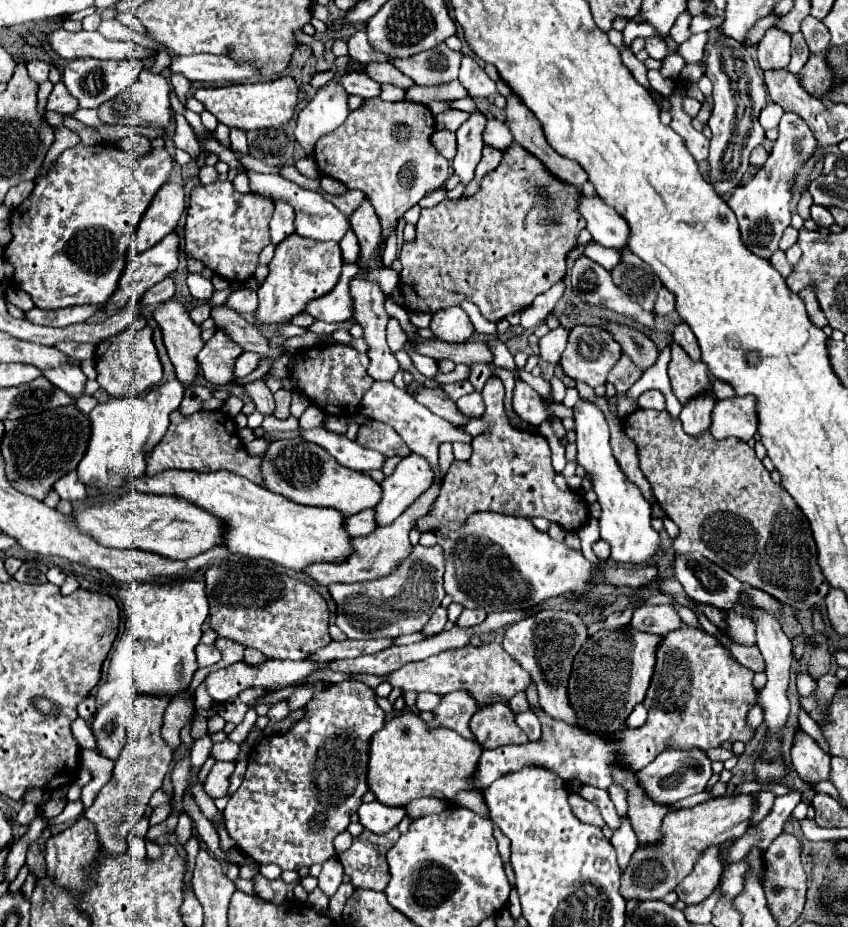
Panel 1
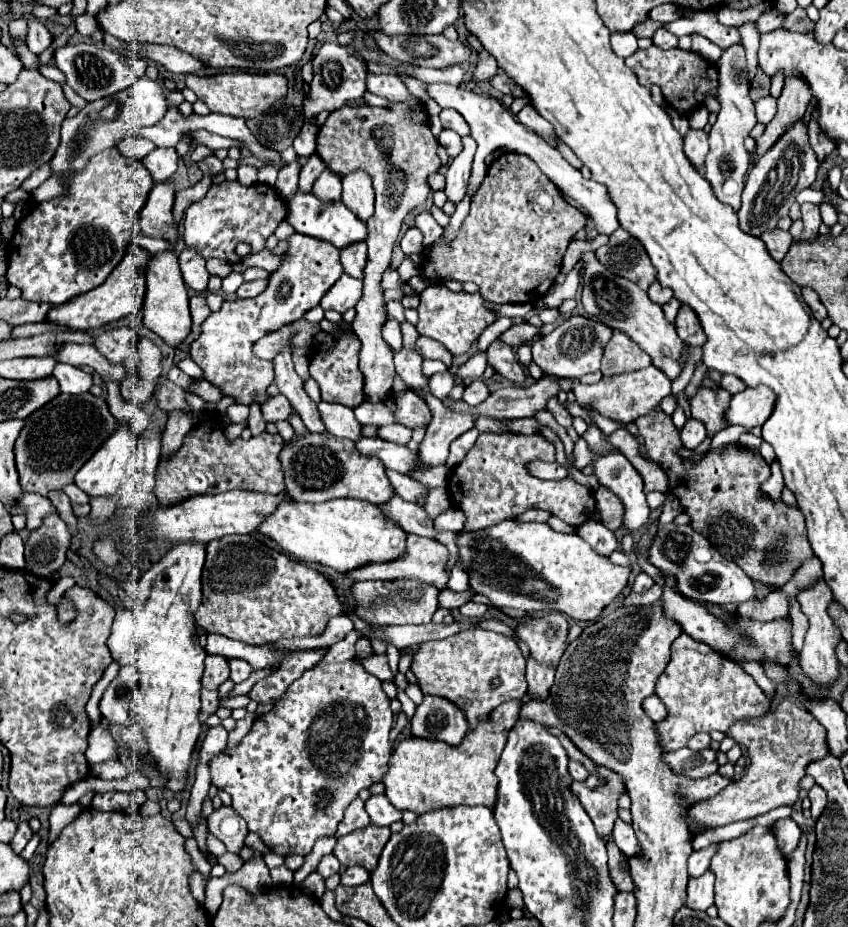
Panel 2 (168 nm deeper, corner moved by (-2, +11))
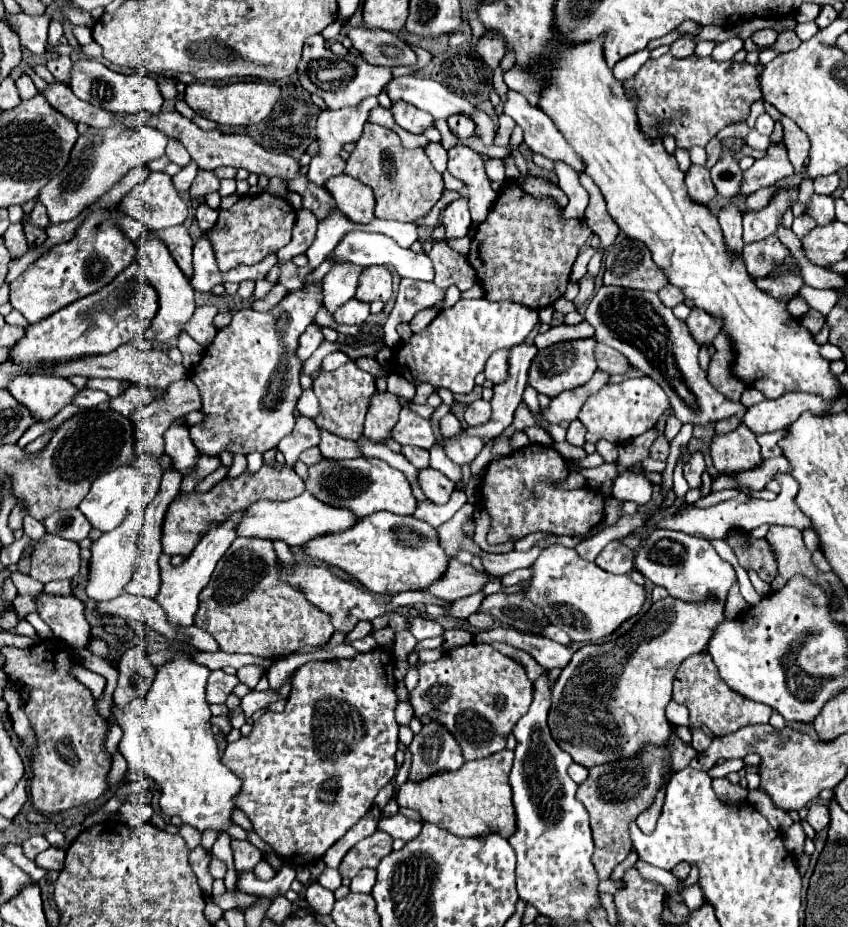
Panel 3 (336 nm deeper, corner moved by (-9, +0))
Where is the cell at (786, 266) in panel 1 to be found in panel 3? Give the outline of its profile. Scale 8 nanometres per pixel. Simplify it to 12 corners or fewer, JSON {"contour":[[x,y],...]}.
{"contour":[[772,235],[746,245],[742,259],[754,279],[766,277],[790,251]]}

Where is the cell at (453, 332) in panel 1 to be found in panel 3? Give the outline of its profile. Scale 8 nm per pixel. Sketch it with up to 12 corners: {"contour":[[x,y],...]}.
{"contour":[[460,299],[396,345],[414,387],[470,393],[498,349],[524,343],[538,311]]}

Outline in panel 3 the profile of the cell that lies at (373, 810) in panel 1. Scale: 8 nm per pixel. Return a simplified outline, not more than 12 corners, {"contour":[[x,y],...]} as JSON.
{"contour":[[404,815],[382,817],[378,829],[410,841],[422,823]]}

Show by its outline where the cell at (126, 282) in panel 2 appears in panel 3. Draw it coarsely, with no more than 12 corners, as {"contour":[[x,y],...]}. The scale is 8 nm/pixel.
{"contour":[[134,261],[10,349],[22,367],[106,355],[150,325],[158,295]]}

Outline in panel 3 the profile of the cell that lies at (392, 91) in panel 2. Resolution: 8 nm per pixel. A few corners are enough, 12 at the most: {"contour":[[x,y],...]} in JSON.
{"contour":[[398,101],[394,121],[404,131],[422,135],[436,121],[426,111]]}

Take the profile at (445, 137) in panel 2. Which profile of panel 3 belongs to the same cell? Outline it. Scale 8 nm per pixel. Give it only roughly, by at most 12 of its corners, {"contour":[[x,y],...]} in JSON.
{"contour":[[468,147],[448,151],[448,171],[468,185],[474,223],[496,197],[484,161]]}

